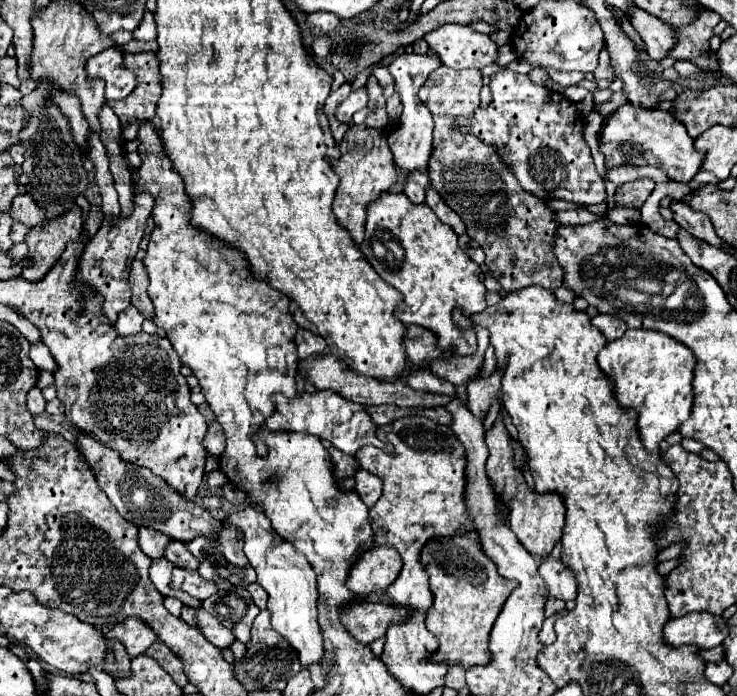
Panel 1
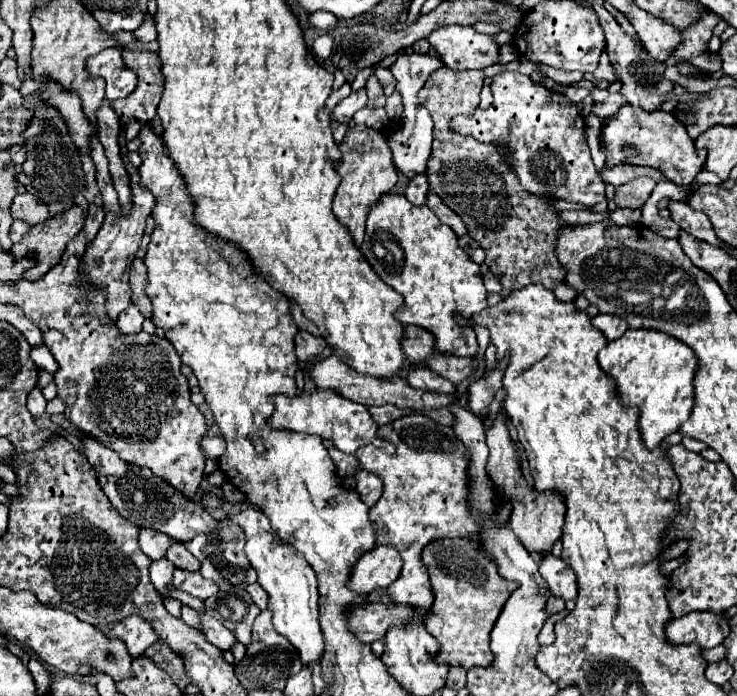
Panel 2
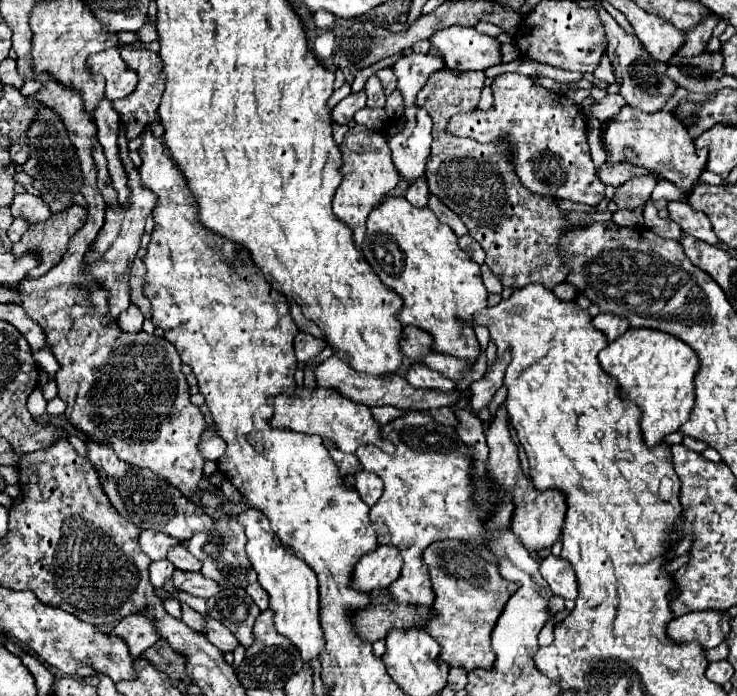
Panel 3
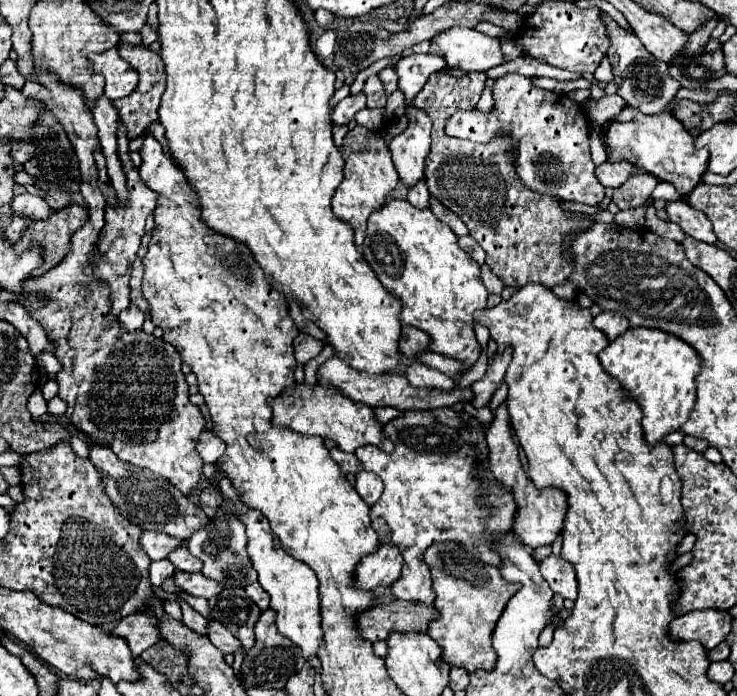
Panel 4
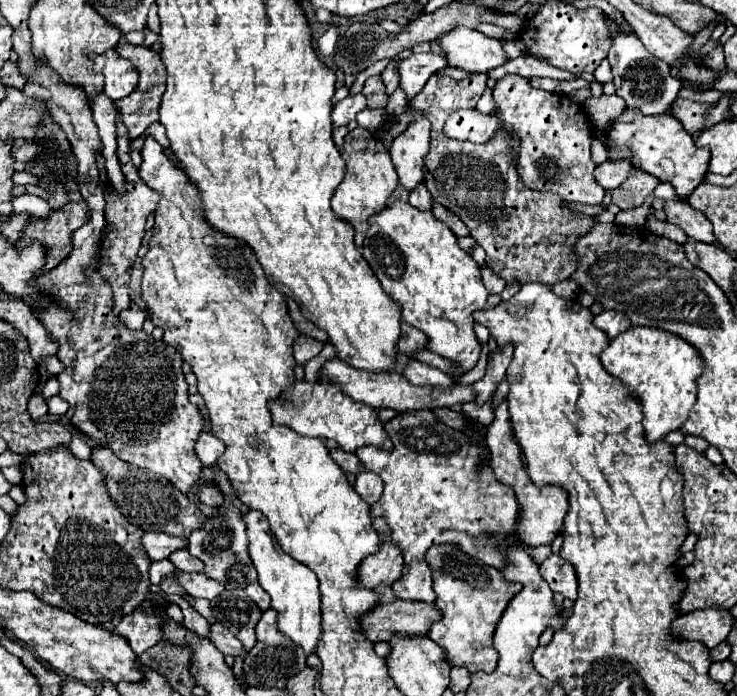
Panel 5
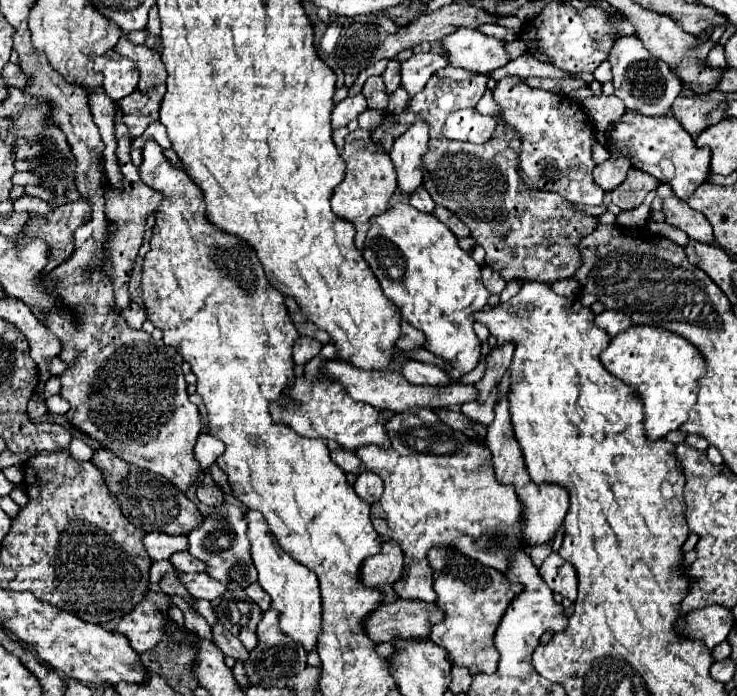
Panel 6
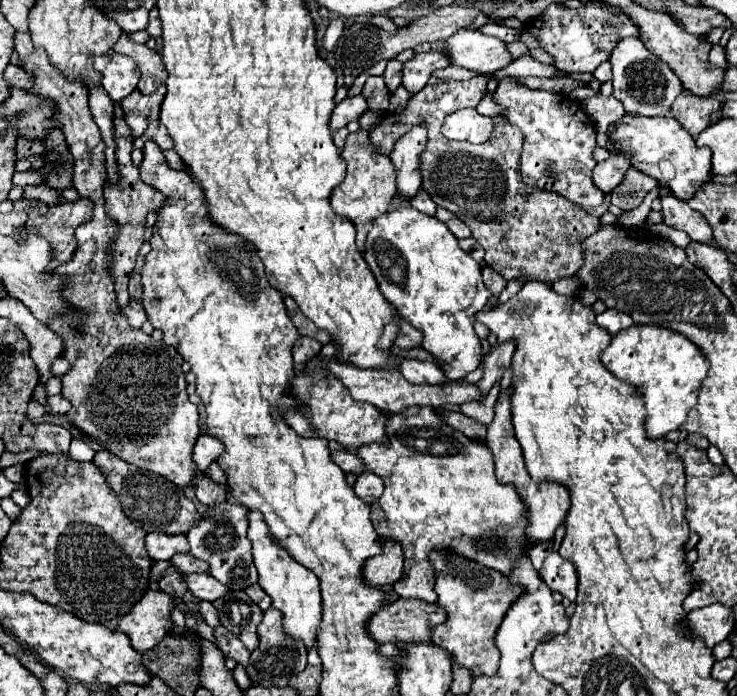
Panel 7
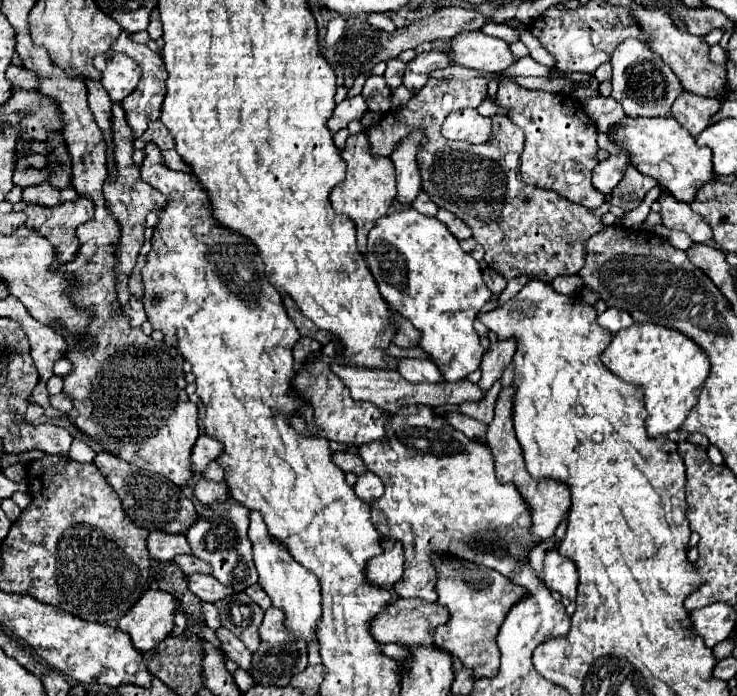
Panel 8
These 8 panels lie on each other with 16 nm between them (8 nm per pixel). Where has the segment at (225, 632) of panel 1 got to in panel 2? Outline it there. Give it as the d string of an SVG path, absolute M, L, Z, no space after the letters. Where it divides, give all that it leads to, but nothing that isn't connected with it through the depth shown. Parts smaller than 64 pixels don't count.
M198 612L198 614L200 614L202 634L206 636L206 640L212 642L214 646L218 646L220 650L230 650L232 644L236 642L232 632L222 622L218 622L214 616L210 616L208 612Z

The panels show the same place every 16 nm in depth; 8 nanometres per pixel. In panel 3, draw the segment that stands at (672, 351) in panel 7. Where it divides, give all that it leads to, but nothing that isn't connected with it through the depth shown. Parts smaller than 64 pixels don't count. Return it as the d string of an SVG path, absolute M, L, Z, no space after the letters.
M628 328L598 354L598 360L602 370L618 380L622 400L642 410L640 426L648 448L658 446L664 436L676 432L688 420L694 406L694 376L700 362L688 344L660 330Z

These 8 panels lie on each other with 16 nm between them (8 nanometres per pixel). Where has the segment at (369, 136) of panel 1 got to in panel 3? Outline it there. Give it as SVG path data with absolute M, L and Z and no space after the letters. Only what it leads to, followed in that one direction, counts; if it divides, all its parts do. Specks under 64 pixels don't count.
M354 126L346 132L340 150L342 150L342 168L340 168L342 184L338 186L336 196L332 200L332 210L336 218L352 230L354 242L356 246L360 246L364 240L366 218L370 210L376 204L380 204L380 200L396 186L398 172L392 164L392 154L382 132L368 130L364 126Z

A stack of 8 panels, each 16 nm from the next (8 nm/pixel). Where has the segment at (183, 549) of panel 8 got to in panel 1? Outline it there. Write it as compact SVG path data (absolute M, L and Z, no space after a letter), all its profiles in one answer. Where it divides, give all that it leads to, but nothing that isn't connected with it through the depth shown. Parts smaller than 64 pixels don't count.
M140 528L138 542L140 542L140 548L144 550L144 554L148 554L150 558L160 558L164 554L164 548L168 546L170 538L156 532L154 528Z

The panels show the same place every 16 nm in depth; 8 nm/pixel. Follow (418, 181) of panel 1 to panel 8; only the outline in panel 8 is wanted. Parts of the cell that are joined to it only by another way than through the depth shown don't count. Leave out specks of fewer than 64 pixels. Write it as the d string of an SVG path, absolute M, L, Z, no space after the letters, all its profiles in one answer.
M424 190L416 196L416 200L412 202L412 208L416 208L418 212L422 212L426 216L436 216L436 210L438 210L438 206L430 200L430 196Z

